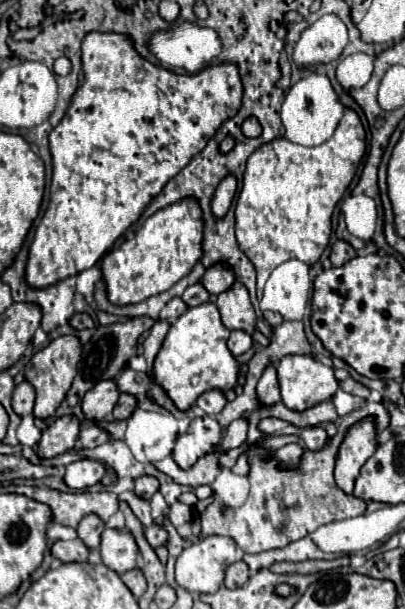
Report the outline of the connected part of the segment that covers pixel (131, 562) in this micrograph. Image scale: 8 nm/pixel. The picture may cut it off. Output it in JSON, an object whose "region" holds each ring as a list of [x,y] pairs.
{"region":[[[105,529],[101,535],[101,559],[103,565],[111,571],[123,575],[125,571],[135,569],[137,545],[131,533],[121,529]]]}

